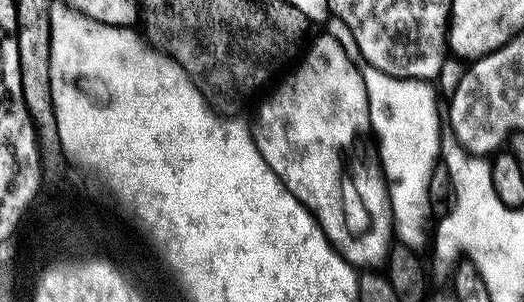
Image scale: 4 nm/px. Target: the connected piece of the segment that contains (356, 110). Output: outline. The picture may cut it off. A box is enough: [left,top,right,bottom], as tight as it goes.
[252,33,395,268]

